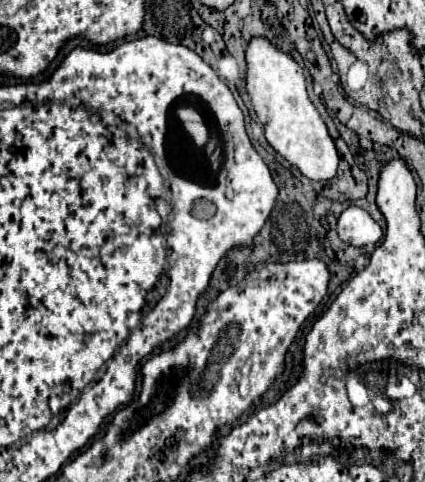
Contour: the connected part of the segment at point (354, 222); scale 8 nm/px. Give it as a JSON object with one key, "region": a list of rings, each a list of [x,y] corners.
{"region":[[[349,205],[337,219],[337,233],[341,241],[353,247],[363,247],[363,245],[375,245],[381,237],[383,231],[377,225],[377,221],[361,207]]]}

